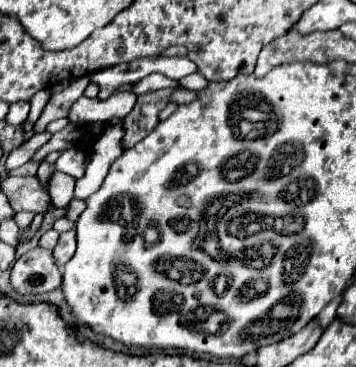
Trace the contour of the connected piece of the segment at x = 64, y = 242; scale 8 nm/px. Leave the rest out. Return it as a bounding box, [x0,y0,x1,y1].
[53,230,75,268]

